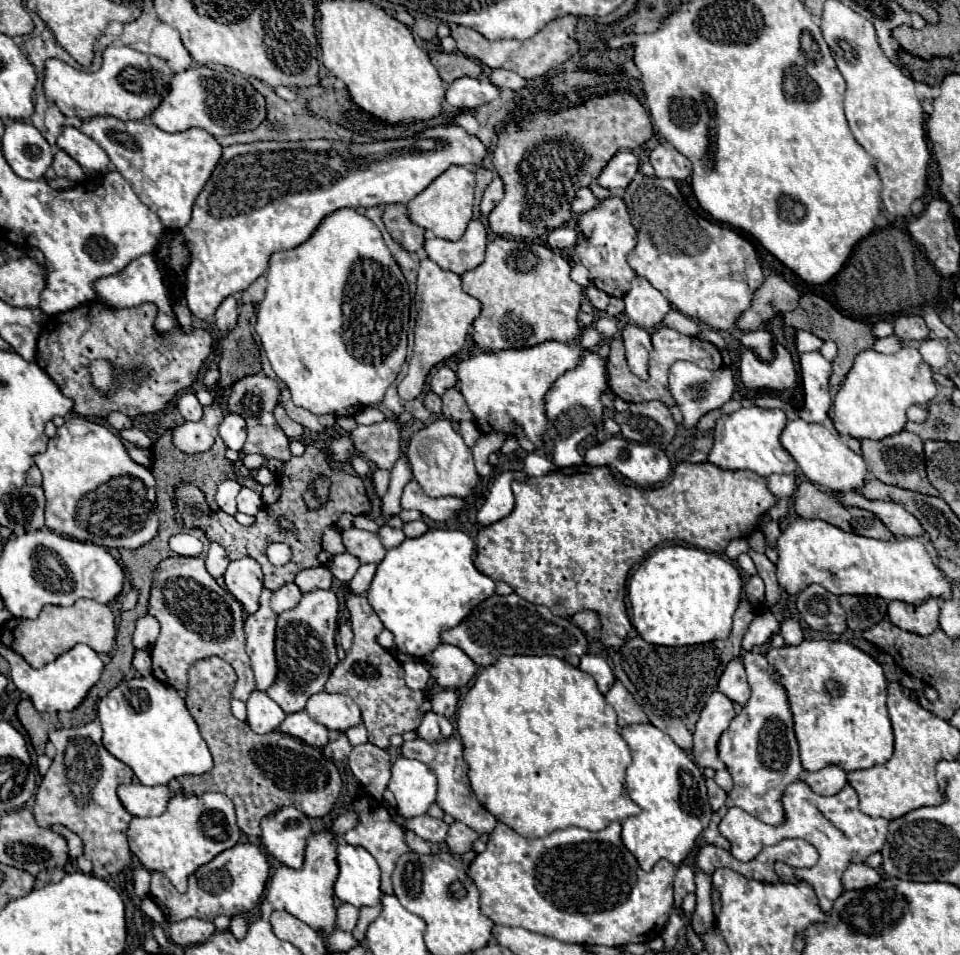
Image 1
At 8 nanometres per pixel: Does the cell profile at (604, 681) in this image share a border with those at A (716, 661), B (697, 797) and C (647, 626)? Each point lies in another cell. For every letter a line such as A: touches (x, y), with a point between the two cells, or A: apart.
A: touches (612, 670)
B: apart
C: apart

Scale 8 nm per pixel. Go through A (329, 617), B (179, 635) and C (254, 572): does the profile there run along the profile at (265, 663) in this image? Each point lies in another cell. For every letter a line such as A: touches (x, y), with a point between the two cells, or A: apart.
A: touches (275, 653)
B: touches (248, 653)
C: touches (258, 602)

